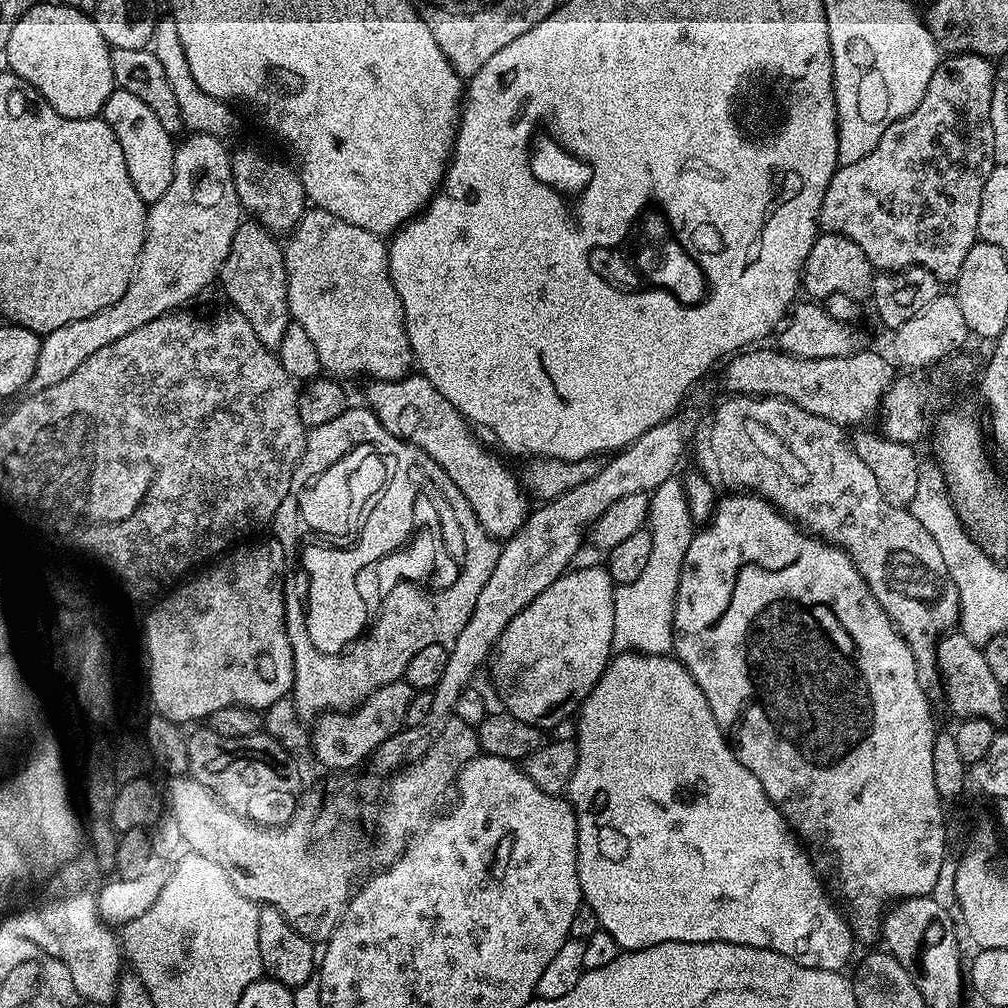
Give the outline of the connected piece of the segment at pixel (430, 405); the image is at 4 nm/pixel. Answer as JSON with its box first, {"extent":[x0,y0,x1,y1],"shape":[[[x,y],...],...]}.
{"extent":[367,374,529,542],"shape":[[[409,374],[400,380],[373,380],[367,386],[369,387],[367,403],[376,413],[376,418],[388,431],[389,437],[397,436],[400,440],[409,440],[414,447],[421,448],[426,455],[432,456],[433,462],[438,467],[445,468],[449,478],[457,484],[455,486],[457,491],[465,496],[467,503],[477,514],[481,526],[497,541],[504,542],[509,537],[515,536],[529,518],[529,497],[526,495],[521,481],[520,484],[516,481],[515,474],[490,449],[480,445],[479,438],[471,432],[473,429],[470,427],[469,421],[464,419],[464,415],[423,374]]]}

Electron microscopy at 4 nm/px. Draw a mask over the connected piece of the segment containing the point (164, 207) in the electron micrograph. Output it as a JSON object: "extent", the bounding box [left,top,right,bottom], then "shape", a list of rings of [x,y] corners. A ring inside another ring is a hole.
{"extent":[28,132,242,393],"shape":[[[205,132],[189,135],[189,140],[180,140],[174,158],[174,182],[170,182],[170,190],[162,194],[148,210],[148,237],[144,240],[144,249],[140,255],[140,264],[132,276],[130,286],[114,306],[106,306],[106,310],[98,310],[90,318],[78,318],[78,322],[70,322],[66,326],[58,326],[58,330],[47,333],[43,337],[38,356],[38,366],[34,378],[28,384],[29,393],[40,392],[46,386],[54,386],[54,382],[62,382],[62,378],[70,378],[94,350],[102,350],[102,346],[110,346],[110,342],[118,342],[118,338],[130,334],[130,330],[138,330],[138,326],[146,326],[146,322],[154,322],[154,318],[167,316],[185,307],[187,300],[192,300],[208,283],[215,281],[220,268],[226,262],[226,254],[230,254],[230,246],[234,242],[234,234],[242,222],[242,209],[236,179],[232,173],[232,152],[225,141],[218,136]]]}

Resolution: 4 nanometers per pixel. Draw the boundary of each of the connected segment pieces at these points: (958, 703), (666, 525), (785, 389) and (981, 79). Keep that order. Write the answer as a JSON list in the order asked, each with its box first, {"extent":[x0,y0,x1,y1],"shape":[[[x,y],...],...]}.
[{"extent":[936,630,1005,722],"shape":[[[953,630],[940,637],[936,645],[936,662],[942,677],[942,688],[948,692],[948,704],[956,718],[977,716],[983,720],[1000,722],[1004,716],[1005,685],[994,678],[994,673],[987,665],[981,645],[970,642],[963,632]]]},{"extent":[612,478,694,656],"shape":[[[673,478],[662,482],[650,496],[651,505],[648,510],[647,523],[652,534],[652,546],[648,565],[642,569],[641,576],[634,582],[619,585],[615,589],[614,598],[614,638],[612,647],[617,653],[645,652],[647,656],[667,656],[673,651],[674,610],[678,582],[682,574],[682,562],[686,558],[686,550],[690,550],[690,542],[694,535],[694,521],[687,500],[687,490],[679,479]]]},{"extent":[723,346,894,426],"shape":[[[764,346],[741,351],[723,365],[724,384],[729,393],[737,396],[777,396],[802,406],[802,410],[818,418],[826,418],[841,426],[860,424],[871,416],[873,419],[879,413],[880,399],[894,379],[893,361],[869,350],[842,358],[802,358],[775,347],[760,347]]]},{"extent":[820,52,998,282],"shape":[[[962,52],[941,59],[940,65],[934,70],[934,78],[930,78],[930,86],[926,86],[926,94],[920,105],[906,118],[894,122],[882,134],[882,142],[866,154],[866,158],[858,158],[858,162],[837,167],[832,176],[830,186],[826,190],[826,198],[822,200],[820,211],[820,228],[825,233],[833,232],[839,236],[850,238],[866,254],[873,269],[881,273],[901,272],[904,268],[925,268],[930,270],[941,282],[955,281],[956,275],[962,270],[962,262],[966,262],[966,254],[978,242],[978,206],[982,206],[982,186],[986,186],[986,178],[990,178],[998,157],[994,146],[994,126],[990,122],[990,102],[998,83],[996,72],[992,69],[993,61],[986,56]]]}]

